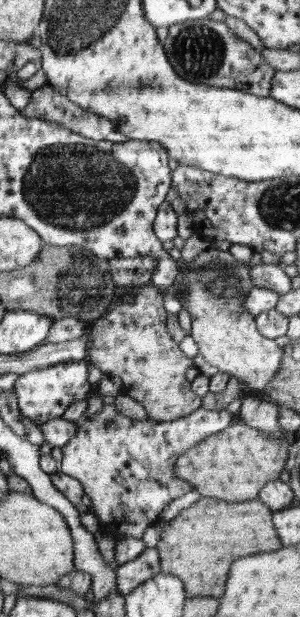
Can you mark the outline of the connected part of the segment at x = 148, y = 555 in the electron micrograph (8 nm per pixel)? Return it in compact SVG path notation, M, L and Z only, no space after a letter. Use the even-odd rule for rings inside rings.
M146 548L141 557L117 567L115 572L116 590L121 596L125 597L138 585L160 573L162 573L162 570L158 551L153 548Z

